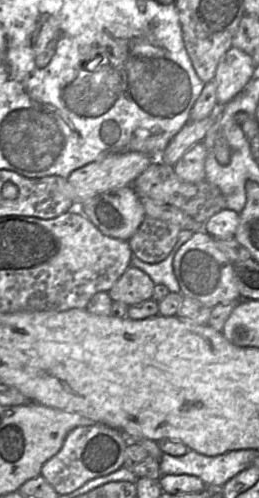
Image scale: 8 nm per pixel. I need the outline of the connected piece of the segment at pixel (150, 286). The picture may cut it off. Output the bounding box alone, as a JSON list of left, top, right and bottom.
[108,266,155,306]

